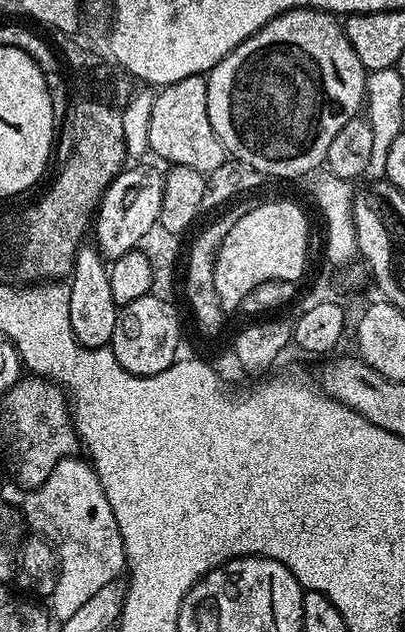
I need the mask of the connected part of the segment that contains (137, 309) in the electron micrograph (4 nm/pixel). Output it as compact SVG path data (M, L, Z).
M151 295L119 308L116 331L112 335L109 348L113 349L124 371L137 377L151 377L174 364L179 356L178 340L182 337L182 329L178 326L178 313L174 309L175 302L164 302L163 299Z

